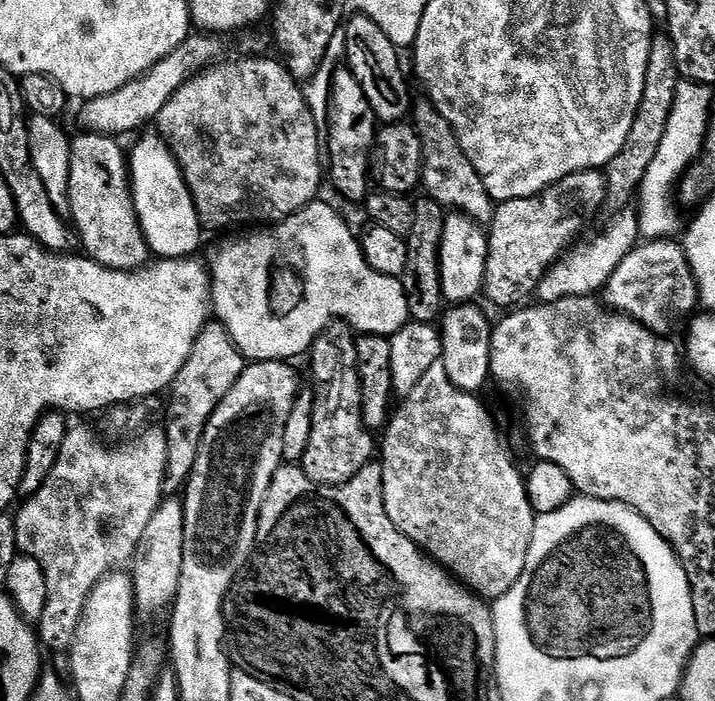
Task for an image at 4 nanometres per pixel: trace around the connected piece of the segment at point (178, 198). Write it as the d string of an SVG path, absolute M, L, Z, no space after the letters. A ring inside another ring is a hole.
M159 134L144 136L130 148L132 201L140 219L140 229L149 249L157 257L191 257L200 244L202 225L196 213L194 198L184 180L184 171Z

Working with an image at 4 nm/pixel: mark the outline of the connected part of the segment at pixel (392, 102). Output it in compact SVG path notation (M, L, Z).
M353 15L347 24L346 64L365 91L377 121L385 125L403 121L406 117L404 115L413 111L414 99L412 100L411 94L408 93L408 80L404 77L403 66L400 65L401 53L398 47L370 17Z

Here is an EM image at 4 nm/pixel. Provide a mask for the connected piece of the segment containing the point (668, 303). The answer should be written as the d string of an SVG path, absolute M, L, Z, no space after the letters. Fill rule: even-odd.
M664 237L640 244L622 258L609 279L604 298L611 309L639 321L656 335L664 336L670 328L668 310L684 316L699 307L698 287L681 241Z

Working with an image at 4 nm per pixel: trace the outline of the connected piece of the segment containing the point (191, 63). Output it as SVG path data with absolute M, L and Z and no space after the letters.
M196 32L190 34L184 40L182 46L174 49L171 54L162 59L146 71L138 79L134 79L126 86L122 86L117 92L111 92L105 96L99 96L97 100L87 101L80 112L80 124L85 133L97 136L123 137L123 132L131 128L140 128L157 119L166 106L166 102L185 84L189 77L203 70L208 65L220 58L216 53L214 44L208 42L208 34Z

